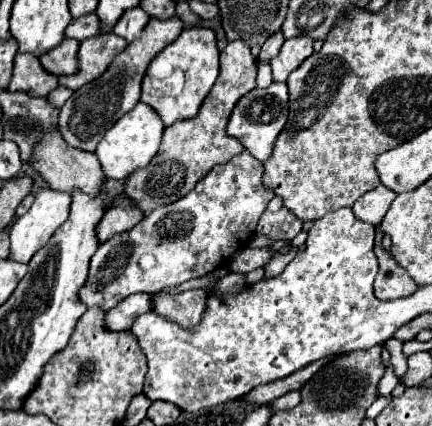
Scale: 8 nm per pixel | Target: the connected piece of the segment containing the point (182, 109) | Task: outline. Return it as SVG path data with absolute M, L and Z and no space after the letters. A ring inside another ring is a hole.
M186 28L172 44L168 44L148 66L146 78L144 78L144 88L142 88L142 102L150 104L160 118L164 120L166 126L170 126L174 120L182 118L194 118L198 114L200 104L204 98L210 94L210 88L214 86L218 78L218 46L216 46L216 34L212 28ZM174 68L180 68L186 76L184 90L178 96L156 96L152 94L152 74L172 74Z

